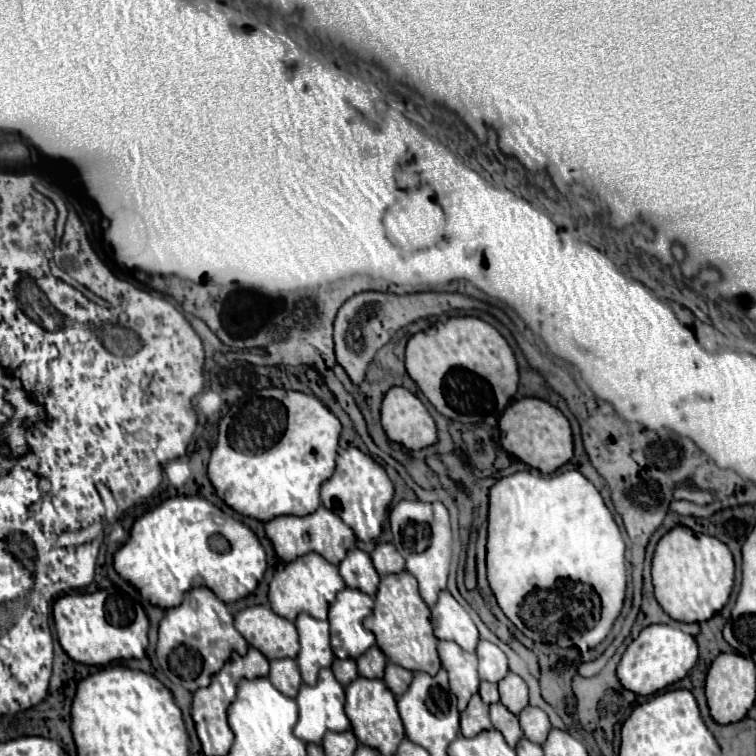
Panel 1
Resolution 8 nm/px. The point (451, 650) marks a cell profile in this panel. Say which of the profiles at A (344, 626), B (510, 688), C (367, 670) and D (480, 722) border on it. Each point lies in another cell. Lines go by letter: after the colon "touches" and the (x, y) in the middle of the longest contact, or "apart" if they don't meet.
A: apart
B: apart
C: apart
D: touches (468, 702)

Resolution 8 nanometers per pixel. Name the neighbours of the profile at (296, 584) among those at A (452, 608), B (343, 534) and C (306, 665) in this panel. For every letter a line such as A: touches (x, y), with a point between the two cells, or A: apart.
A: apart
B: touches (312, 551)
C: touches (310, 615)

